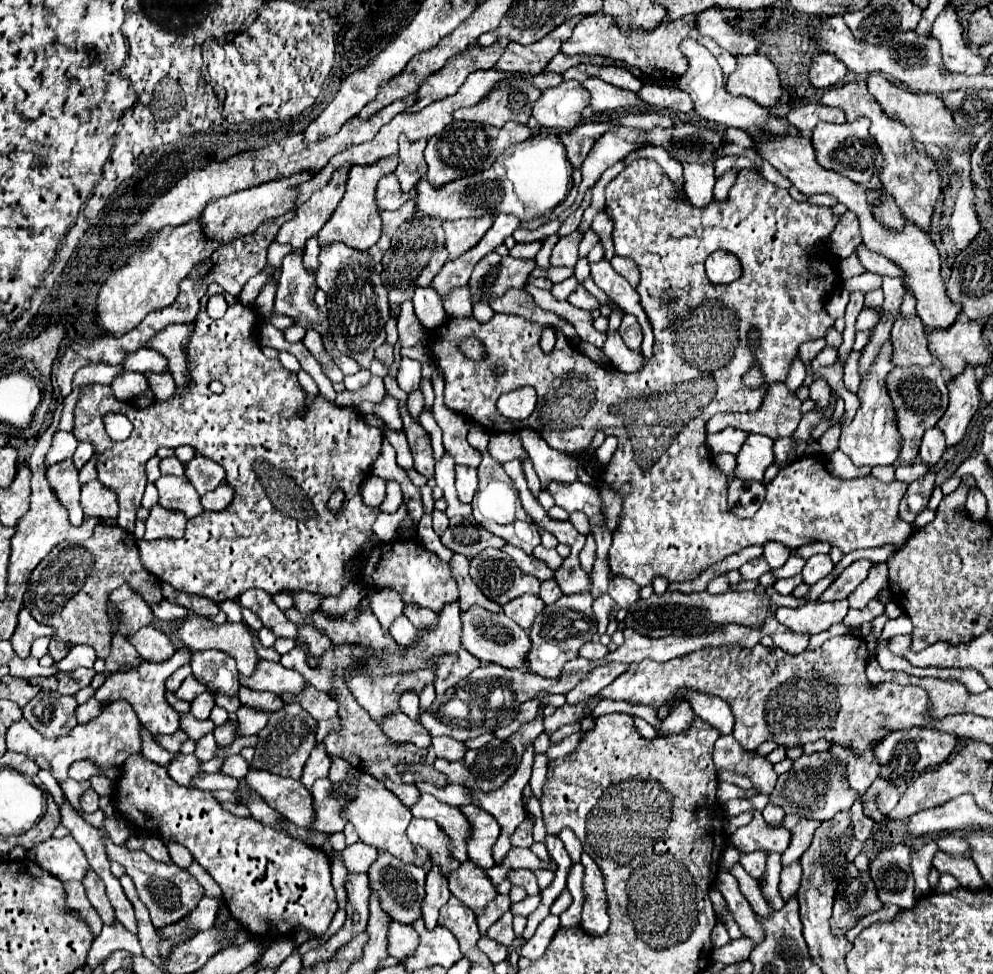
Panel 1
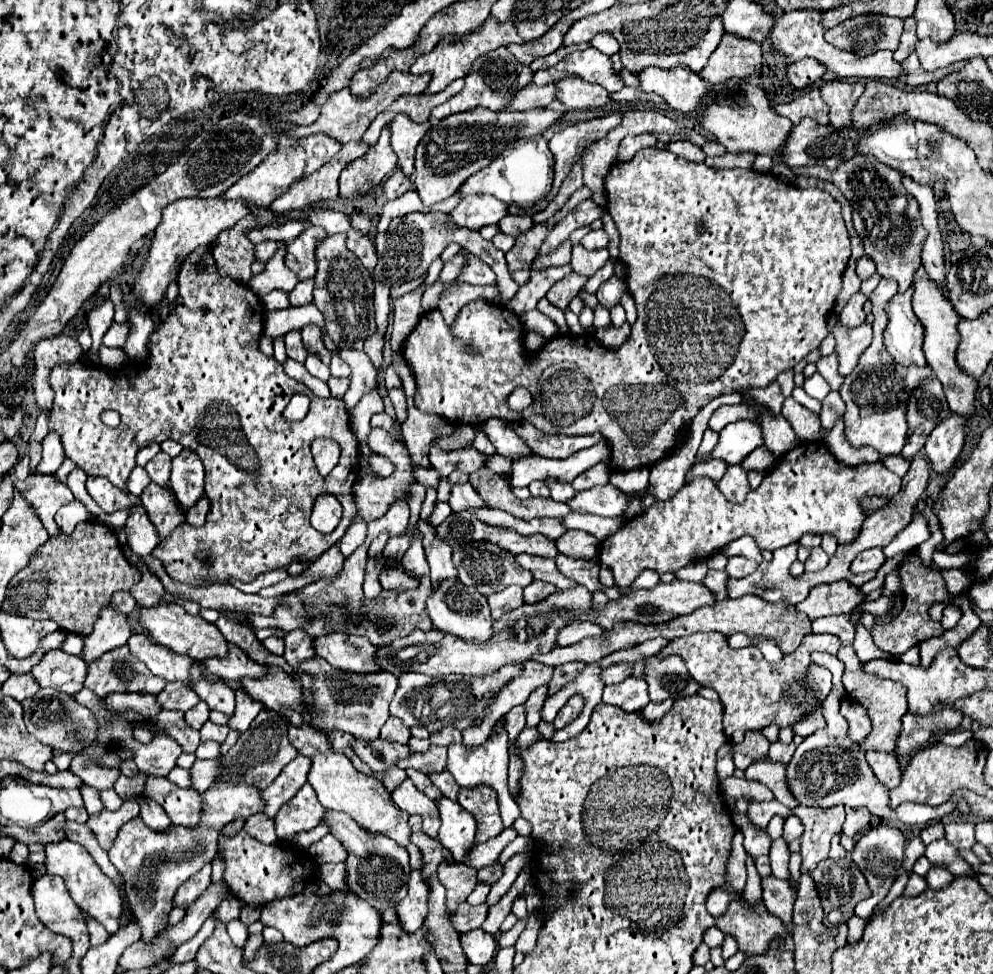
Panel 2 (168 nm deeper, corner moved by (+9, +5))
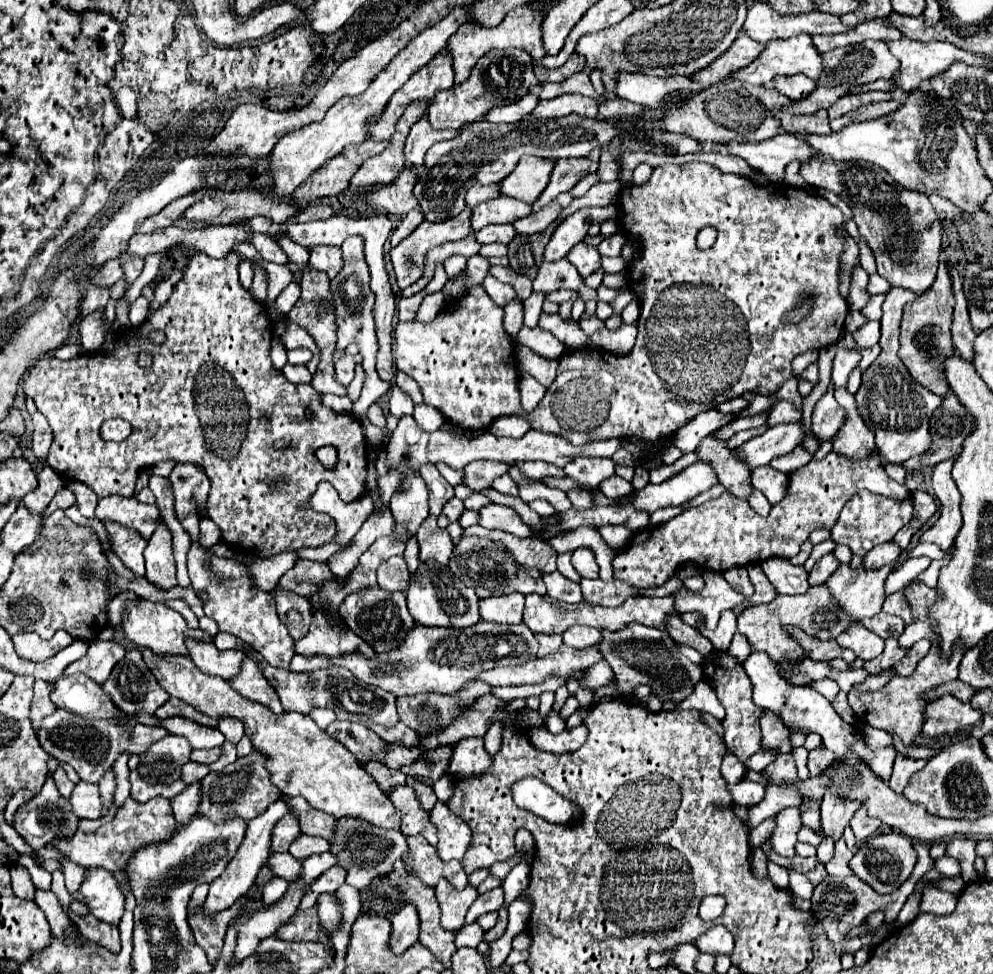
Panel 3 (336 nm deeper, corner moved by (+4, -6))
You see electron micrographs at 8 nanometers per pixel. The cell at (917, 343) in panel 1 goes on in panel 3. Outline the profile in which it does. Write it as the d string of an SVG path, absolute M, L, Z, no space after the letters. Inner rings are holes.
M942 259L934 285L916 301L908 303L904 307L904 317L902 317L902 333L900 333L902 347L898 355L902 363L906 365L906 369L910 371L910 375L940 397L944 397L950 391L946 375L944 375L944 359L952 357L956 351L952 345L952 333L950 333L952 303L956 303L952 295L952 279L948 279L948 267Z

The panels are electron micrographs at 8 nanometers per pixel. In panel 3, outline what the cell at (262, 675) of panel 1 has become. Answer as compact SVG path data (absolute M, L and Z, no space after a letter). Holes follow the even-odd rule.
M186 639L186 647L188 647L188 655L192 657L192 661L196 663L196 667L200 671L222 677L226 681L232 679L240 671L240 663L246 657L238 649L218 651L212 641L204 643L204 641L196 641L196 639Z

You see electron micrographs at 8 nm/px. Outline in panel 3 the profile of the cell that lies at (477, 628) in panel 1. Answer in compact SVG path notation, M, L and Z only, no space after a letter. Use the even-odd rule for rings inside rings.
M420 563L410 577L410 587L406 591L408 609L416 623L428 627L472 627L480 621L478 597L460 579L452 579L450 567L440 567L438 563Z

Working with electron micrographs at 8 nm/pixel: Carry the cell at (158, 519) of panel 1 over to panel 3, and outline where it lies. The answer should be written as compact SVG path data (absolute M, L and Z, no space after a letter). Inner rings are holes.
M102 519L106 533L108 533L108 541L112 551L120 557L120 561L138 577L142 577L146 573L144 569L144 547L146 541L132 529L128 527L120 527L118 523L108 523L108 519Z

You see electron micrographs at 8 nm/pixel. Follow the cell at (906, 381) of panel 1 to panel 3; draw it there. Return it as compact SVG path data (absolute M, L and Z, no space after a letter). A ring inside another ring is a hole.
M948 393L930 419L932 447L924 455L916 455L910 461L906 461L904 463L906 471L926 471L936 467L936 463L944 459L956 459L956 455L960 455L962 451L964 439L972 433L972 429L974 429L972 415L968 415L966 407L956 399L956 395Z

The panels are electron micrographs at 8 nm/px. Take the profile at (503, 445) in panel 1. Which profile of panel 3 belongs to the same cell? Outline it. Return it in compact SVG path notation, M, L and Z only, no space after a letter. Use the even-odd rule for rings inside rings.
M574 489L574 491L570 491L568 493L568 497L570 497L570 501L572 501L572 505L576 507L576 509L588 509L588 507L594 507L592 505L592 495L588 493L588 491L584 491L584 489Z

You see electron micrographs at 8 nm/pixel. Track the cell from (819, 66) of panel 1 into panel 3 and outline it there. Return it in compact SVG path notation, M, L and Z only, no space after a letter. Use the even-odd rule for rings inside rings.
M790 75L790 77L780 77L774 79L774 87L788 99L798 101L804 99L812 93L812 89L816 87L816 83L812 79L808 79L806 75Z

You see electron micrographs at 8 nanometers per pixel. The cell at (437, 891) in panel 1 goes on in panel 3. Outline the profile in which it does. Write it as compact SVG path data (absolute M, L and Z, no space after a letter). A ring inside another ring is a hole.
M412 903L404 905L398 913L394 913L390 917L390 923L392 923L390 949L392 949L392 953L400 955L418 941L420 921L418 921L418 913L416 913L414 905Z

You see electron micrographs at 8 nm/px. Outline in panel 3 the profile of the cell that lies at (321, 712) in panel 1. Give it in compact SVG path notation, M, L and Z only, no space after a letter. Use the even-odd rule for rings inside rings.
M246 657L242 667L240 667L240 673L236 677L232 677L228 681L228 685L240 693L242 697L250 699L250 701L256 701L256 703L262 703L266 707L270 707L274 713L284 713L282 705L280 705L280 699L276 695L276 691L268 685L268 681L264 679L264 675L260 673L258 665Z

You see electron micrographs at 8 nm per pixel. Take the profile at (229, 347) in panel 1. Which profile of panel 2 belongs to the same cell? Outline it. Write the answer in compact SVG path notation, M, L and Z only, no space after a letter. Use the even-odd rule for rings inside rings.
M207 246L197 248L187 258L181 266L177 284L177 308L169 314L163 326L151 334L149 358L143 366L129 364L127 368L121 368L123 372L115 374L107 374L105 368L87 362L59 364L53 368L49 378L55 390L55 400L49 430L55 430L61 436L67 458L71 458L79 468L89 476L107 476L123 490L127 490L127 478L135 468L135 454L151 442L175 440L199 454L205 464L205 496L211 502L207 520L203 526L191 526L186 522L179 524L179 528L175 528L167 540L161 540L152 552L163 562L165 572L175 582L191 586L229 584L235 580L253 582L263 572L279 568L287 570L295 560L311 564L333 544L339 544L357 512L353 482L359 472L359 444L355 434L349 430L351 422L343 400L311 394L305 384L289 378L275 358L269 358L259 350L265 306L251 288L235 284L231 278L217 276L213 254ZM203 306L209 308L207 314L203 314ZM297 392L311 398L311 408L301 422L287 422L281 412ZM103 410L117 410L121 414L121 424L117 428L103 426L99 420ZM315 438L329 438L341 446L341 458L327 478L319 476L311 456L311 442ZM323 490L335 494L343 506L343 518L331 534L317 532L309 522L313 502ZM199 552L205 552L207 558L197 558L195 554Z

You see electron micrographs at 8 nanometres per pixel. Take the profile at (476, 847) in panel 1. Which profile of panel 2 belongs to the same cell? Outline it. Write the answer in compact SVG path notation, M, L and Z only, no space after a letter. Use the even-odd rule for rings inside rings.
M441 798L437 802L441 812L441 830L439 842L453 854L455 862L465 862L477 834L477 824L471 812L449 798Z

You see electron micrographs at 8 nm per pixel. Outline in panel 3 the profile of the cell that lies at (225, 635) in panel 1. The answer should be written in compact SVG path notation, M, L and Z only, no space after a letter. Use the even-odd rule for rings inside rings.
M140 599L136 605L132 605L130 601L124 605L124 619L122 619L122 631L124 635L140 645L140 647L148 647L152 649L156 655L188 655L186 651L186 645L184 645L184 639L186 637L194 637L194 639L206 639L206 641L212 641L212 637L208 633L204 633L202 629L190 629L186 627L186 621L180 613L176 613L174 609L166 607L164 603L152 603L152 601L146 601L146 599Z

